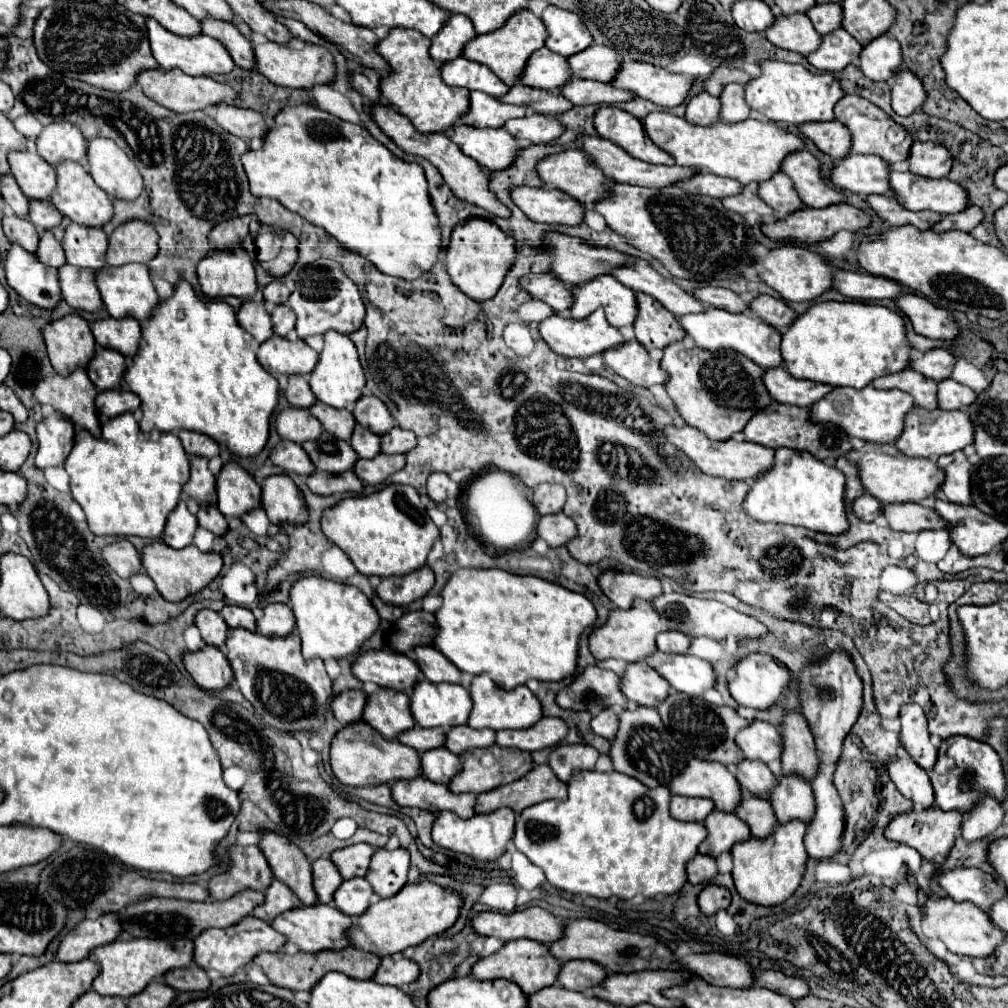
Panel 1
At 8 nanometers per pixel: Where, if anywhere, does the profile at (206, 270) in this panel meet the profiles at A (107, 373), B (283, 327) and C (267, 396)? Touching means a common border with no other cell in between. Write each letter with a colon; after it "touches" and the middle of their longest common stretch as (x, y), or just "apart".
A: apart
B: apart
C: touches (207, 299)

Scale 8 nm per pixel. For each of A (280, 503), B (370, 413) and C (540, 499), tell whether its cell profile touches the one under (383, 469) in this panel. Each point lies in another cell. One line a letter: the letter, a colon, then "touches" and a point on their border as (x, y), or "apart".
A: apart
B: apart
C: apart

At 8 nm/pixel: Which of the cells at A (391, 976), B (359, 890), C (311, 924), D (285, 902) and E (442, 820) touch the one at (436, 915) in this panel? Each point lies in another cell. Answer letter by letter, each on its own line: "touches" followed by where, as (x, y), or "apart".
A: touches (391, 954)
B: touches (365, 910)
C: touches (348, 930)
D: apart
E: apart

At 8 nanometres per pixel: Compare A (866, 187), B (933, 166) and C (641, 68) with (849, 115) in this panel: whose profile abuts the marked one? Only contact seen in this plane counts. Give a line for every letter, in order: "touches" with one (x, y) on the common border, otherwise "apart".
A: touches (873, 154)
B: touches (909, 149)
C: apart

